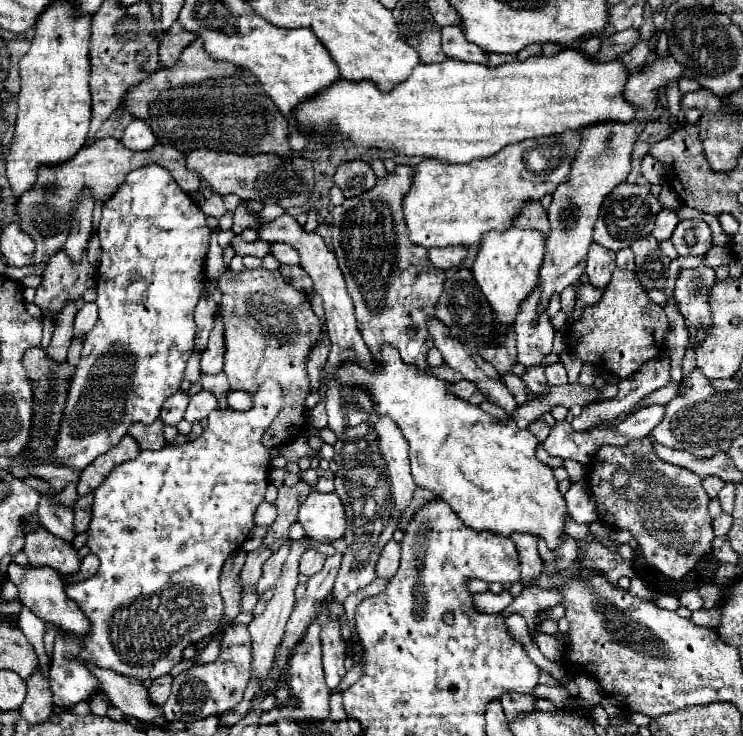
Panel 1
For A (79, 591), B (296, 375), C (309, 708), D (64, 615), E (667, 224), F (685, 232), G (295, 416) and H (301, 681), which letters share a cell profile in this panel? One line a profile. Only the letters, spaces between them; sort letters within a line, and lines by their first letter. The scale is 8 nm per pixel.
A
B G
C H
D
E
F

